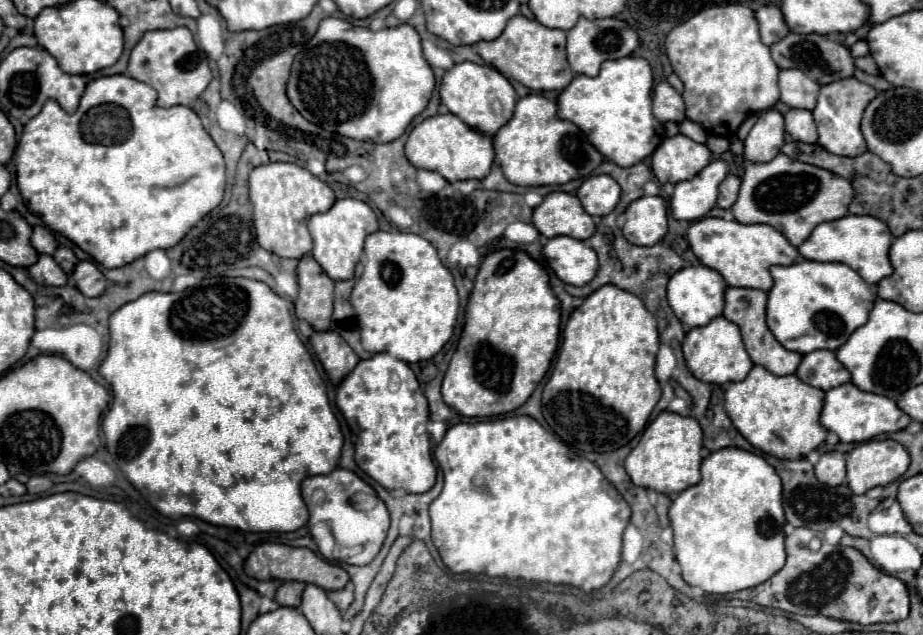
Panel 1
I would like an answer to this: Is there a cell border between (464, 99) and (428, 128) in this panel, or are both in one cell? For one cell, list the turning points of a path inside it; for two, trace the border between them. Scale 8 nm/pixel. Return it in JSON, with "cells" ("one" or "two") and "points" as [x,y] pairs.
{"cells":"two","points":[[445,111],[459,117],[465,125],[492,136]]}

